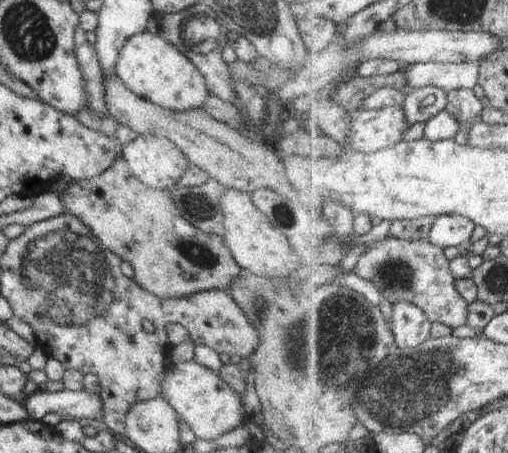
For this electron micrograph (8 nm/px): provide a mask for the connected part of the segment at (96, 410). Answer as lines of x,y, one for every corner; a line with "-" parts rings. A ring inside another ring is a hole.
41,388
22,401
33,420
41,421
46,414
52,412
58,414
62,420
91,418
103,421
104,406
100,393
91,393
84,388
80,391
64,389
56,393

